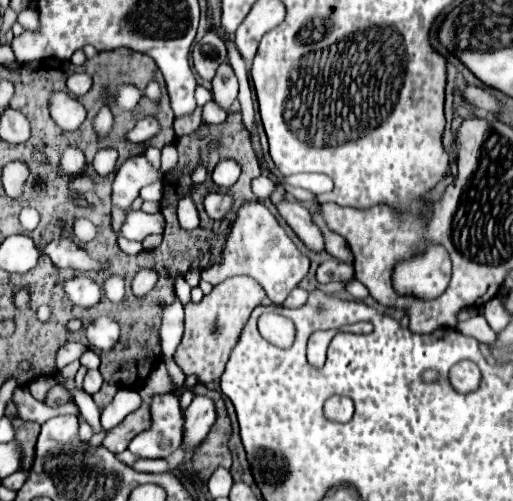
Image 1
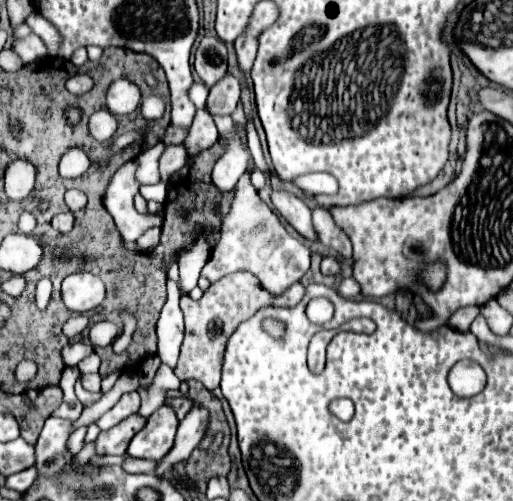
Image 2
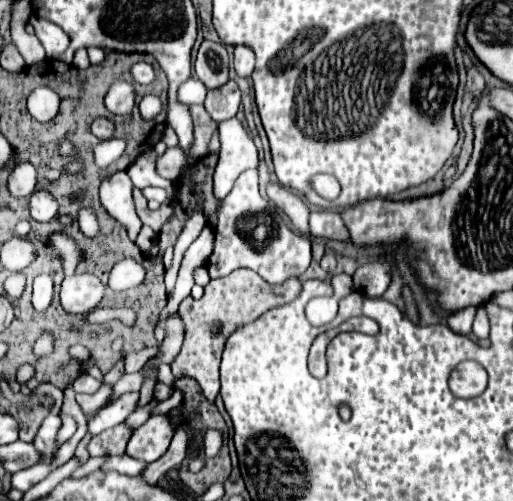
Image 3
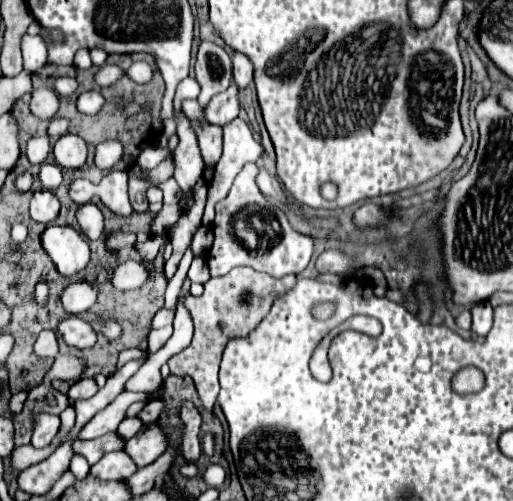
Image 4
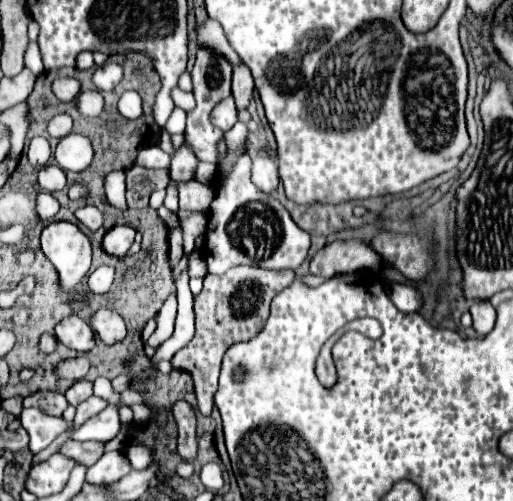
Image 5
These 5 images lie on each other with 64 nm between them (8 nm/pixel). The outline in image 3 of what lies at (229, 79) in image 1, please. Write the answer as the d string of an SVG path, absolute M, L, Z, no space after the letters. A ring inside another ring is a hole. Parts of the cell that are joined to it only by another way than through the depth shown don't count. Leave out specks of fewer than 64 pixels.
M228 80L228 84L224 84L216 90L210 90L206 96L206 102L204 102L206 112L216 122L234 118L238 112L238 106L240 106L240 90L234 80Z

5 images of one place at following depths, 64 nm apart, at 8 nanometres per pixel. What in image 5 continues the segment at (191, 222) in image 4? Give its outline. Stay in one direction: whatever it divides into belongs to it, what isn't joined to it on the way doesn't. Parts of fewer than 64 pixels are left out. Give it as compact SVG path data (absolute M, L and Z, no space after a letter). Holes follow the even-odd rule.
M178 222L178 226L170 230L170 266L172 268L182 258L182 250L184 250L182 244L184 244L184 240L182 240L182 222Z

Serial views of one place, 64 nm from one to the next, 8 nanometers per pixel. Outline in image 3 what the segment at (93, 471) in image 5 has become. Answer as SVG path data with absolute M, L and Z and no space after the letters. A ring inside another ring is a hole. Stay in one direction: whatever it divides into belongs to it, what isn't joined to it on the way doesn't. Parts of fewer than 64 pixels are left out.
M124 454L124 456L112 456L110 462L106 462L102 468L112 468L112 470L126 474L126 476L140 476L142 470L146 468L146 462L130 458L128 454Z

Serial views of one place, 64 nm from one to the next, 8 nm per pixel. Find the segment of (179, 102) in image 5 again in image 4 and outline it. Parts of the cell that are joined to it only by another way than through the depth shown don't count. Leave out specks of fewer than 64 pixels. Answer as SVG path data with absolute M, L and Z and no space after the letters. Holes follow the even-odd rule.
M186 100L184 104L182 104L182 110L186 112L186 116L192 120L198 120L198 122L206 122L206 116L202 114L202 106L196 102L196 100Z

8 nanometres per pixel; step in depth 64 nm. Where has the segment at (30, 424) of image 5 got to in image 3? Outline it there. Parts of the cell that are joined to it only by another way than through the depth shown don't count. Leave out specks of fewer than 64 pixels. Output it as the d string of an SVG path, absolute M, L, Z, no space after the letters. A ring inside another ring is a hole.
M48 416L42 422L42 426L36 434L36 442L34 442L36 450L40 452L40 462L46 462L46 464L52 462L52 456L56 450L56 434L58 434L60 426L62 426L60 416Z

